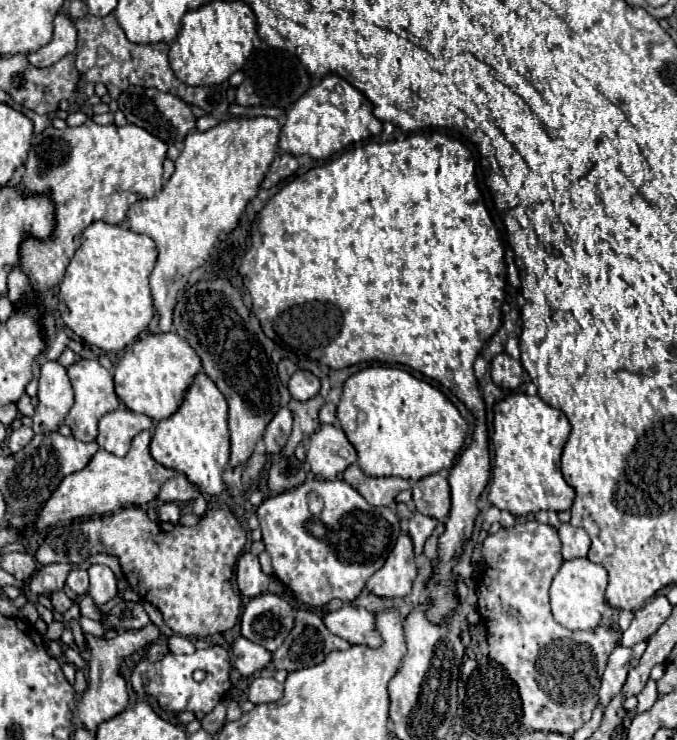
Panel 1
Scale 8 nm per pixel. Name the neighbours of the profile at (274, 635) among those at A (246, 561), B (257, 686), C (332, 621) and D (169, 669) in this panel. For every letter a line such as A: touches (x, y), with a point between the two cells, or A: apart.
A: touches (264, 593)
B: apart
C: apart
D: apart

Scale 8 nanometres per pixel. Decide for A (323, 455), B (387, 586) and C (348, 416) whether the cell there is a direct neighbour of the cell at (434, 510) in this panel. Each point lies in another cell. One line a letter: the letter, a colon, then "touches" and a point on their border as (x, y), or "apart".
A: apart
B: apart
C: touches (429, 475)

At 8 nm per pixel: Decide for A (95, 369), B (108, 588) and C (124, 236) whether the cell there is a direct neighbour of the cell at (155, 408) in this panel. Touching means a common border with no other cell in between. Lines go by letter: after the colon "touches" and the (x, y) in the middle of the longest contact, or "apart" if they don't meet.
A: touches (114, 388)
B: apart
C: touches (134, 341)

